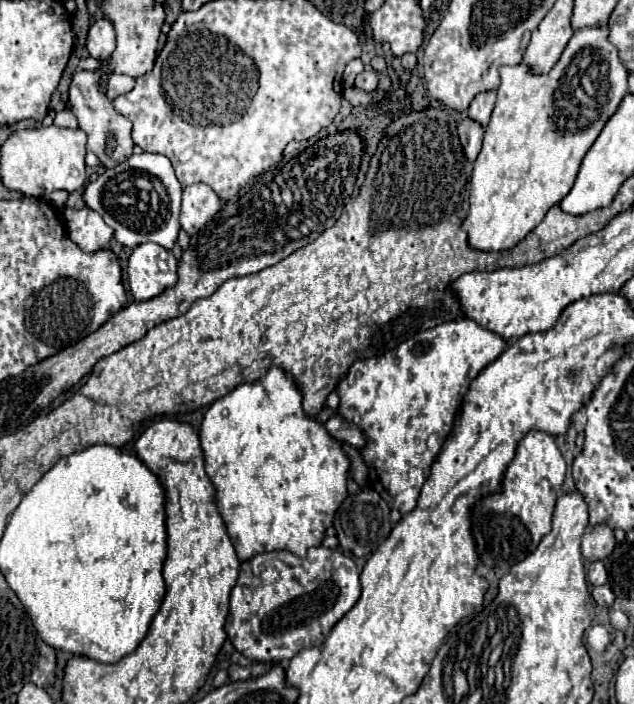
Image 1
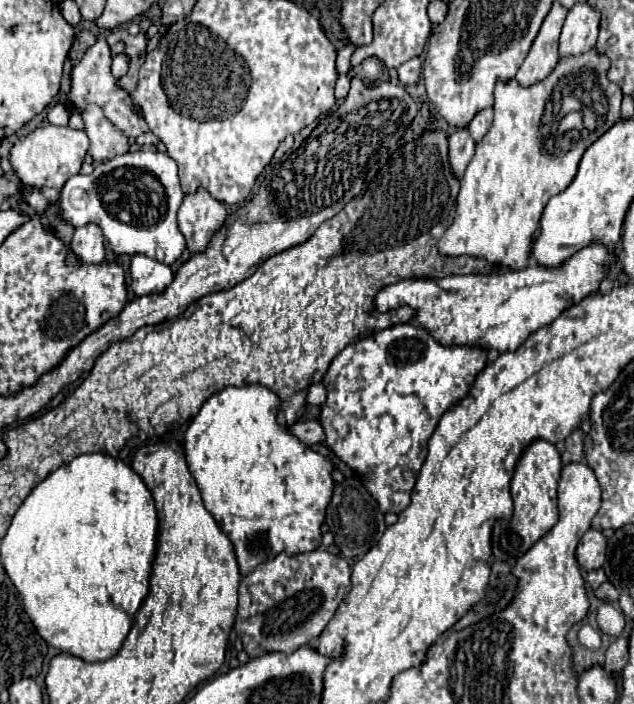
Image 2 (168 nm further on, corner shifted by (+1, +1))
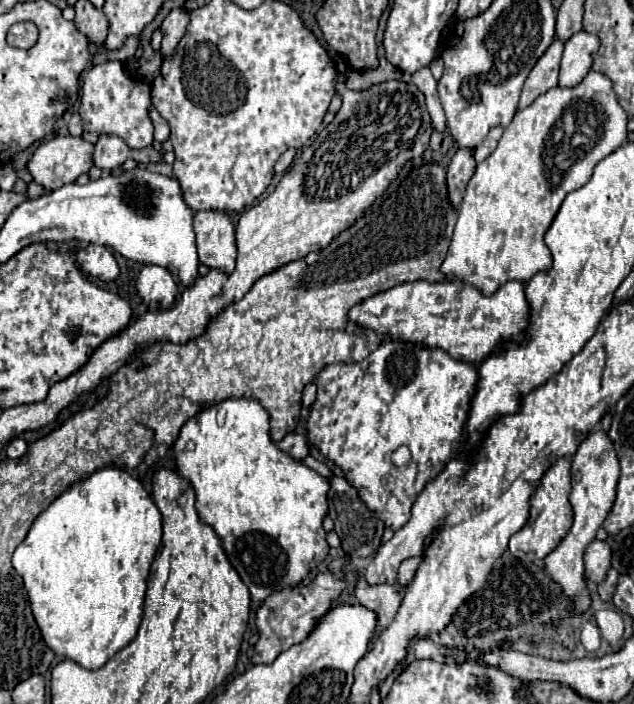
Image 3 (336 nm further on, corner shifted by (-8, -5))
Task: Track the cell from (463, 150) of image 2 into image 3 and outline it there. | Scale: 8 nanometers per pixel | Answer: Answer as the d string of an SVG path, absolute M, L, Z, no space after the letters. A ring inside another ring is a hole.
M458 150L450 160L450 166L446 170L446 184L448 184L448 198L454 208L460 206L466 184L472 178L474 170L476 170L476 162L472 150Z

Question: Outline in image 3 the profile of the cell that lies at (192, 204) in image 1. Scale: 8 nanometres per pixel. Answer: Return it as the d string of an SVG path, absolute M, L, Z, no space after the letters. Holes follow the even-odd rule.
M200 210L194 216L194 232L200 262L208 268L230 274L236 260L234 226L226 212Z

